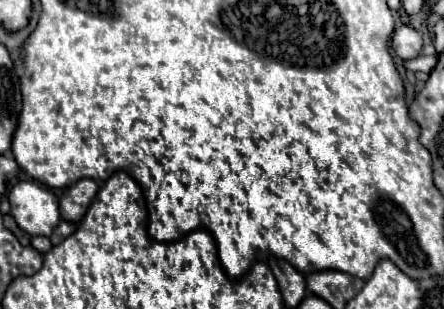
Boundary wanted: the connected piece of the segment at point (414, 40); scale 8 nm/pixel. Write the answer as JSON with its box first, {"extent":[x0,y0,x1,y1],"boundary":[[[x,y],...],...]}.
{"extent":[391,26,423,60],"boundary":[[[399,26],[395,32],[393,32],[393,38],[391,38],[391,48],[395,50],[395,54],[403,60],[407,58],[417,58],[419,56],[419,50],[423,46],[423,40],[421,40],[421,34],[409,26]]]}

